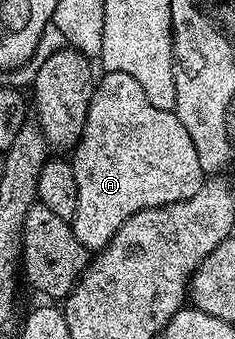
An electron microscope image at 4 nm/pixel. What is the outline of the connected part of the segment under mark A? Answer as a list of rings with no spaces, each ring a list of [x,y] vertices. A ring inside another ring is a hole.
[[[124,71],[101,74],[90,100],[84,131],[77,145],[73,146],[72,153],[77,194],[72,228],[76,239],[87,251],[105,247],[132,215],[196,195],[204,180],[196,147],[192,139],[188,139],[184,123],[180,123],[171,110],[152,107],[148,95],[144,95],[144,87],[140,87],[132,75],[124,75]]]

